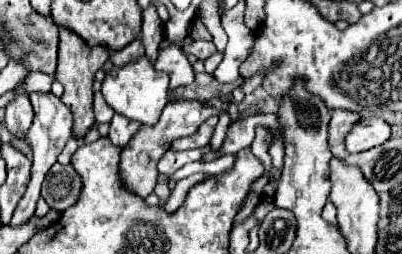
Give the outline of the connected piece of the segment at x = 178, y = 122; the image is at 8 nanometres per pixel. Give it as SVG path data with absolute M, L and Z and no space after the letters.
M177 100L177 102L169 102L165 106L165 110L161 112L161 118L157 122L157 126L141 126L139 132L129 140L129 144L123 148L121 152L121 178L125 182L125 186L141 196L147 198L153 188L155 188L155 178L157 178L157 162L159 158L169 150L171 142L183 136L191 136L197 132L197 128L211 116L221 116L223 110L209 106L207 100Z

